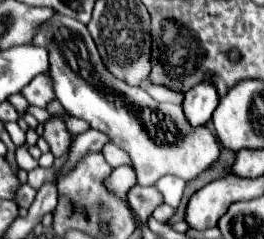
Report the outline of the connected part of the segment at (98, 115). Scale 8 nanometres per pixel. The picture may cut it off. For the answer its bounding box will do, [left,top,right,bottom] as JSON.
[31,16,217,186]

